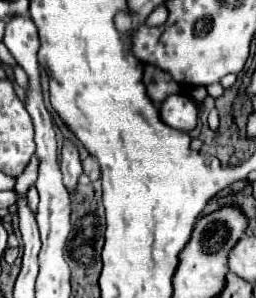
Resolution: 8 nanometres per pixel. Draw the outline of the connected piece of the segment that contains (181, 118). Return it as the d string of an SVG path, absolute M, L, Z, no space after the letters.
M174 93L160 105L160 117L174 129L192 131L198 123L198 107L188 95Z

